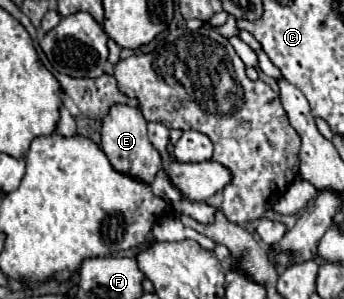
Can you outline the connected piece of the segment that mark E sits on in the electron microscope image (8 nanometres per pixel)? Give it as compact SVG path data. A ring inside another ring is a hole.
M111 105L107 115L101 119L101 149L109 157L111 165L127 175L133 175L141 181L151 183L157 171L161 169L161 155L157 149L153 149L149 137L147 137L147 121L139 107L131 105Z

